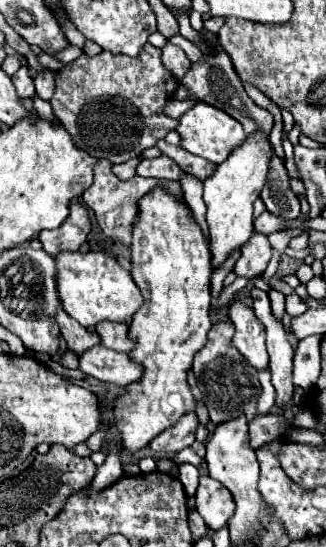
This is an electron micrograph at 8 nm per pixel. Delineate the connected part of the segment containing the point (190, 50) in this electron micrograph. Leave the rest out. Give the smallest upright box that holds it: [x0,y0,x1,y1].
[169,35,203,63]

